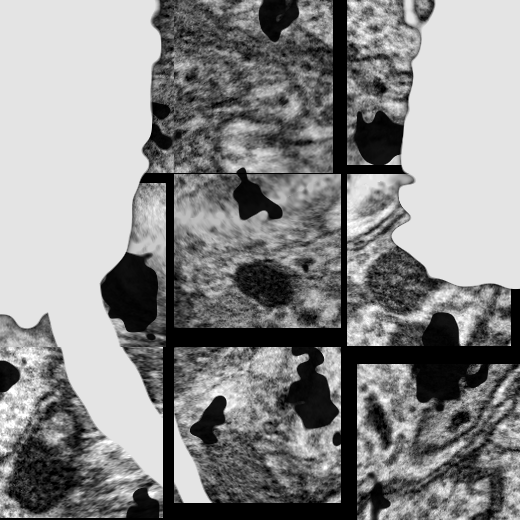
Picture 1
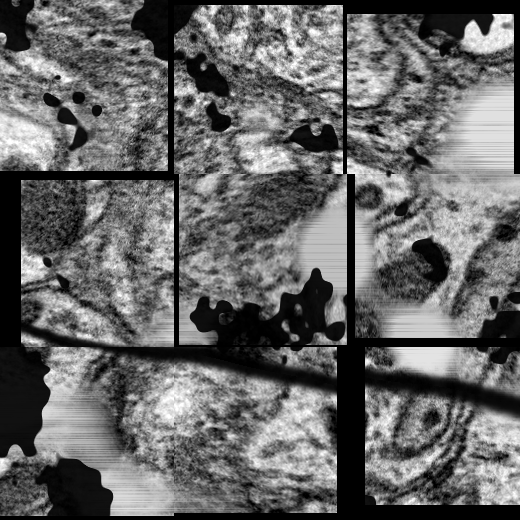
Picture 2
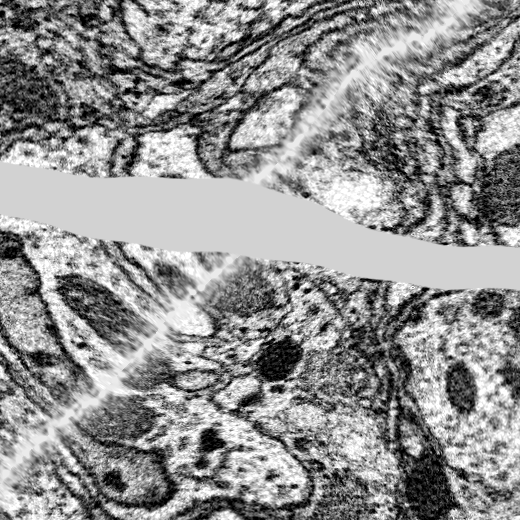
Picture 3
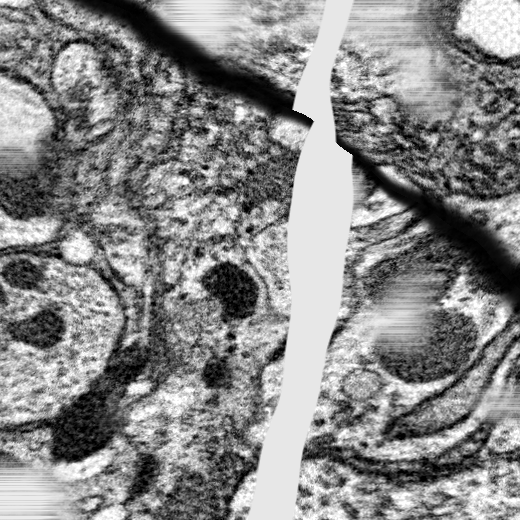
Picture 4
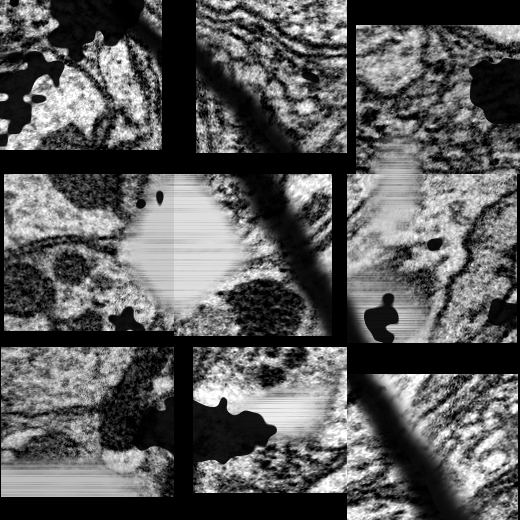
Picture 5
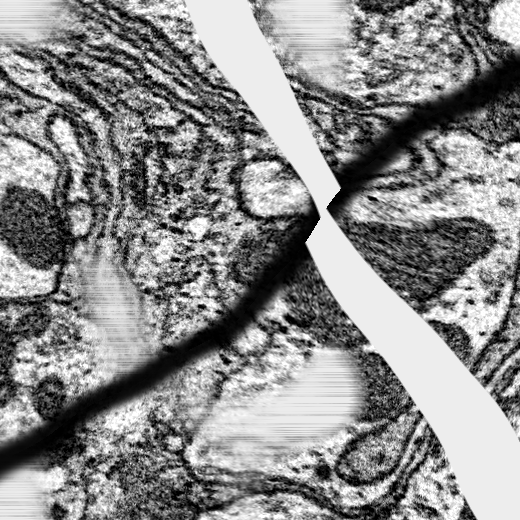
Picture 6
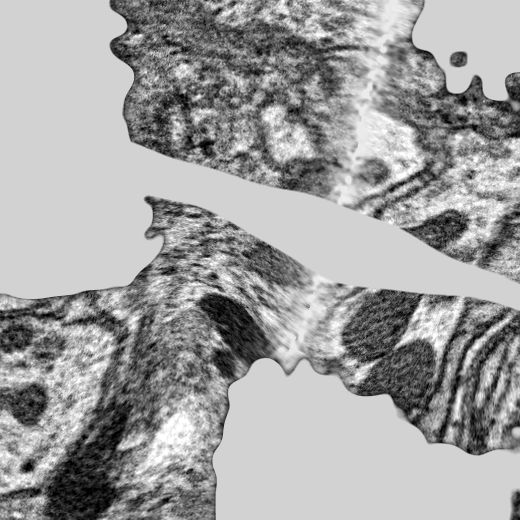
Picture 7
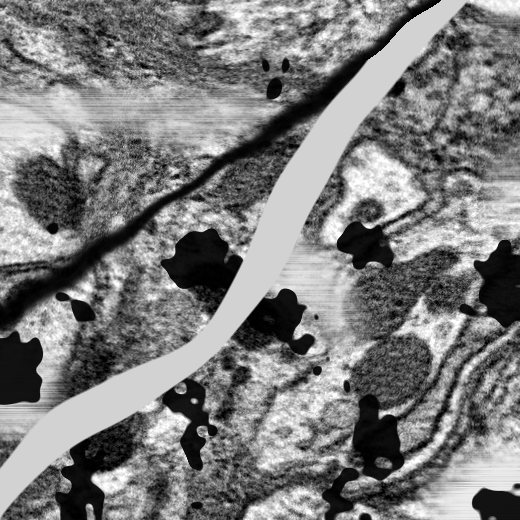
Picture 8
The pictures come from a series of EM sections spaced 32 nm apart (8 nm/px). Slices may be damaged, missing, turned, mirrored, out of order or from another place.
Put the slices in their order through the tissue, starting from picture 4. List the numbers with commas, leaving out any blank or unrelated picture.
4, 5, 8, 7, 6, 2, 1, 3

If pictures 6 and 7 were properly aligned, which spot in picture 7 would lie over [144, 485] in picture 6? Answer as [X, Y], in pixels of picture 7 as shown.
[203, 507]

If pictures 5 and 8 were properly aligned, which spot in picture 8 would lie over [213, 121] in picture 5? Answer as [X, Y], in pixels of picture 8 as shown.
[142, 147]

